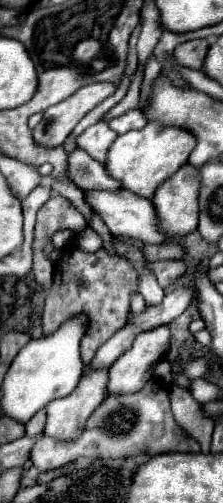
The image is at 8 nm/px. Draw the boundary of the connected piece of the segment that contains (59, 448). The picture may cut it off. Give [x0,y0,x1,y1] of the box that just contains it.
[30,379,200,471]

